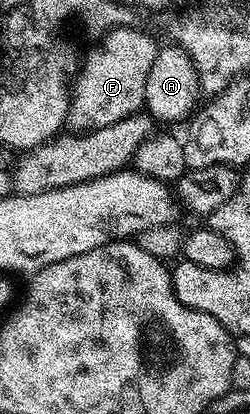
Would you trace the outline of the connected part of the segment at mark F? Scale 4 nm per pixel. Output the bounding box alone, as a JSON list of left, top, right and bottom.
[68,29,159,131]

